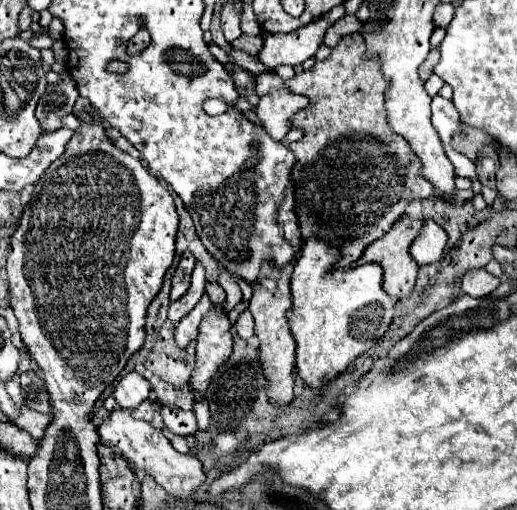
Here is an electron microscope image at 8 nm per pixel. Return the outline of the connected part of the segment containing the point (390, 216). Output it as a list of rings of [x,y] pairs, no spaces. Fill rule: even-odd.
[[[351,34],[351,38],[343,38],[339,46],[333,48],[331,56],[323,62],[317,62],[311,70],[299,72],[293,80],[287,80],[287,86],[295,94],[303,94],[311,100],[311,104],[299,110],[291,118],[291,126],[303,130],[303,140],[289,144],[295,154],[295,210],[299,216],[303,240],[319,234],[333,246],[341,246],[343,260],[339,266],[351,266],[363,250],[377,238],[381,238],[399,216],[403,216],[405,208],[411,200],[423,200],[435,196],[433,184],[423,176],[423,166],[411,146],[403,136],[395,134],[387,122],[385,112],[385,76],[381,72],[379,58],[365,58],[367,44],[361,34]]]

